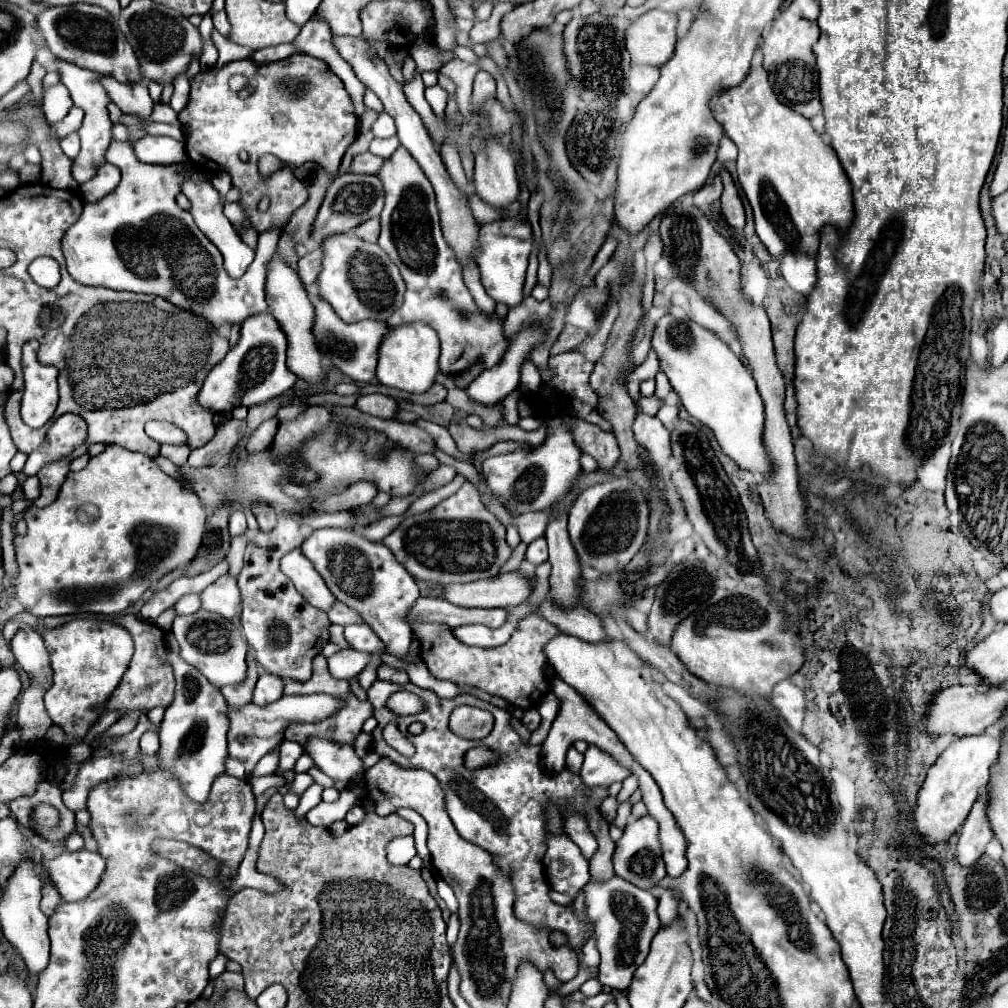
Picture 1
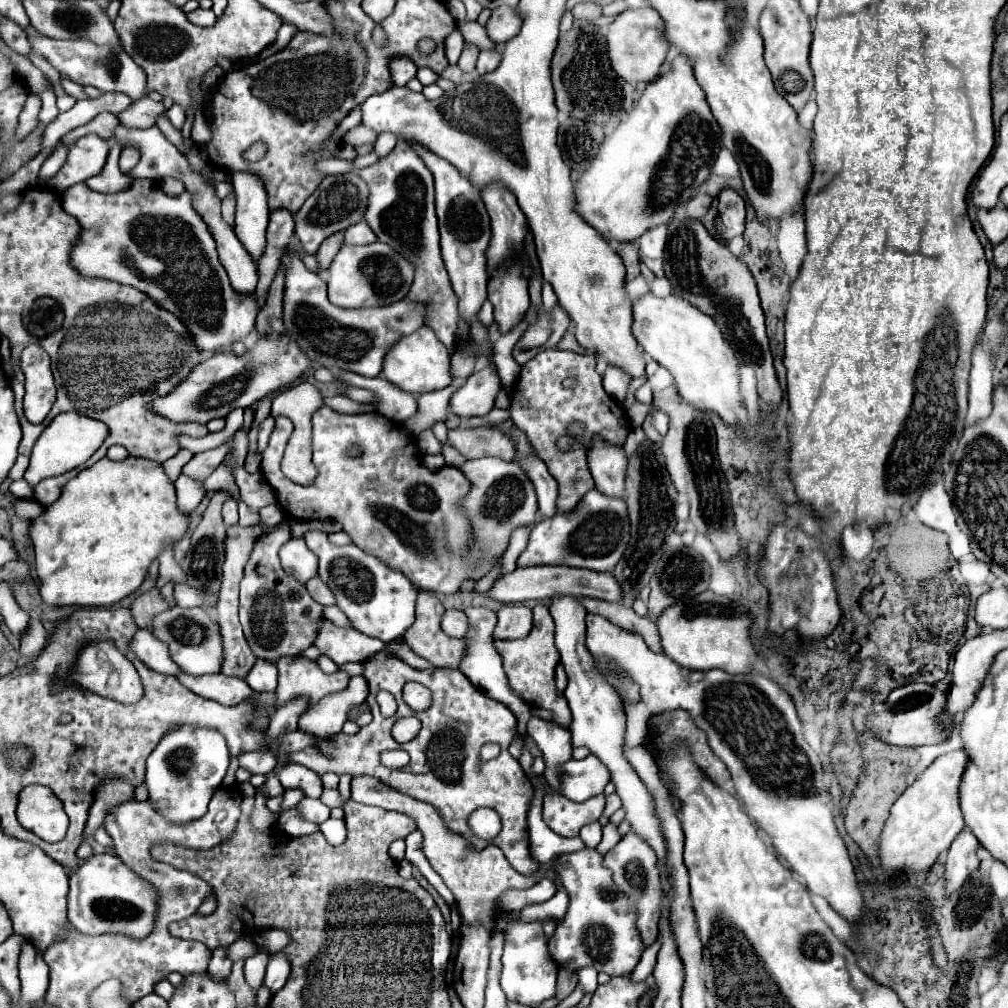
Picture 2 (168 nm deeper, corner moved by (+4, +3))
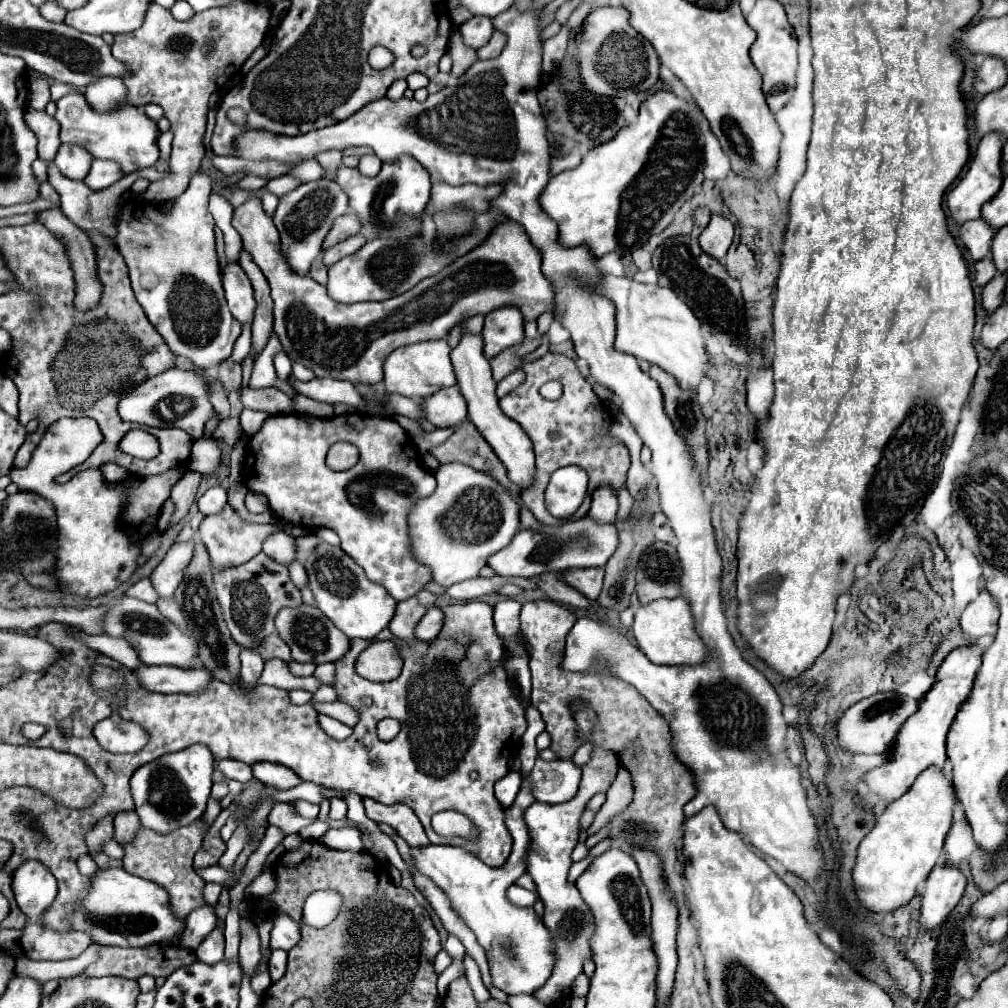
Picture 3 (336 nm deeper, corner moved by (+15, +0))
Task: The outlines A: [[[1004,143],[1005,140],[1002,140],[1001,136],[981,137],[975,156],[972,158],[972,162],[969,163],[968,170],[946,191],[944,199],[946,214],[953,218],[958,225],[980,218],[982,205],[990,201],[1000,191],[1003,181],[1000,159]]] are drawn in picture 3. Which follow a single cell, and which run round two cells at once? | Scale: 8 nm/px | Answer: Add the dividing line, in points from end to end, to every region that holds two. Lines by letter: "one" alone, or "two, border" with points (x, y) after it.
A: one

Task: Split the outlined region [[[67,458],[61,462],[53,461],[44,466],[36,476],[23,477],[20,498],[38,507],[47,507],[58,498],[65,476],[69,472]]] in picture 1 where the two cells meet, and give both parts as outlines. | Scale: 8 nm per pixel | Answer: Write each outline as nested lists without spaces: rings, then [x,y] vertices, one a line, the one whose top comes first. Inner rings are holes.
[[[65,458],[61,462],[53,461],[39,471],[36,476],[40,480],[41,492],[39,499],[34,501],[35,506],[47,507],[58,498],[69,469],[67,458]]]
[[[37,476],[23,477],[21,480],[22,494],[20,498],[27,501],[27,503],[34,503],[36,499],[39,499],[41,492],[40,480]]]

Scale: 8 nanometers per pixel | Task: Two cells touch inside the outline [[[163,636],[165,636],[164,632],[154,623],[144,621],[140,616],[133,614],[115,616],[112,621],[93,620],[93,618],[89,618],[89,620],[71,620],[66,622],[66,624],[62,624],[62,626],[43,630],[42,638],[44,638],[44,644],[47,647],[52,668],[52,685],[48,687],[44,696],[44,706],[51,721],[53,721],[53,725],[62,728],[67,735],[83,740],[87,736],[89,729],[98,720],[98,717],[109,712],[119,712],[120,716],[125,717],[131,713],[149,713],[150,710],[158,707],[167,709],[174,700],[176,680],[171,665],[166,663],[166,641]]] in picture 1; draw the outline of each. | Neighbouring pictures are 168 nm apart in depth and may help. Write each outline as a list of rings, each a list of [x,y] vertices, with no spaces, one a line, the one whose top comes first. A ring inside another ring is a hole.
[[[133,614],[115,616],[112,623],[119,624],[129,631],[134,643],[134,654],[121,683],[95,710],[97,717],[109,712],[119,712],[120,716],[125,717],[131,713],[149,713],[158,707],[167,709],[174,700],[176,680],[171,665],[166,663],[164,632],[154,623],[144,621],[140,616]]]
[[[71,620],[62,626],[43,630],[52,668],[52,685],[44,696],[44,706],[53,725],[71,737],[83,740],[98,720],[95,710],[103,704],[131,663],[134,643],[123,626],[106,620]]]

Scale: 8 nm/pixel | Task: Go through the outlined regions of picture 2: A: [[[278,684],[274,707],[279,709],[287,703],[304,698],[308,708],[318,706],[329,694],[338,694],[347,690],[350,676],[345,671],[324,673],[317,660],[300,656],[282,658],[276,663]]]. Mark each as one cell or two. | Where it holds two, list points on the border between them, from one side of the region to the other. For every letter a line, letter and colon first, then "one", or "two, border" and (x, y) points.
A: one

